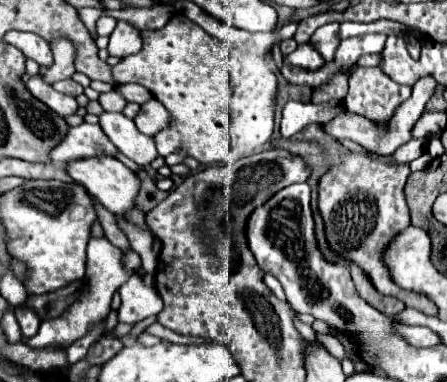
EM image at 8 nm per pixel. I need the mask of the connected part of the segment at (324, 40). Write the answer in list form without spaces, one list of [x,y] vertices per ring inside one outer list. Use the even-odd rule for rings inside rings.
[[[330,22],[330,24],[324,24],[324,26],[320,26],[314,34],[312,34],[312,38],[310,40],[314,40],[314,46],[318,48],[318,52],[326,58],[326,60],[330,60],[332,58],[332,52],[336,50],[336,44],[340,42],[338,40],[338,22]]]

